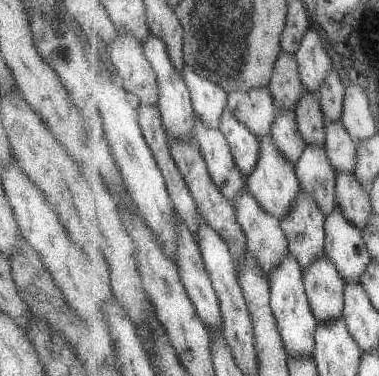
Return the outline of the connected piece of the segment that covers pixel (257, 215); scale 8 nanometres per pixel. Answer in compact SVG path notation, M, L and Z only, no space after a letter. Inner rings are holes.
M249 185L241 190L234 207L237 220L247 236L248 251L257 258L267 278L270 278L271 270L277 268L290 251L288 236L281 221L265 212L265 208L249 192Z

